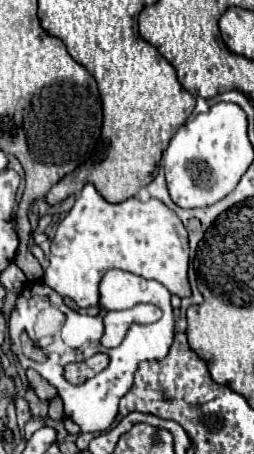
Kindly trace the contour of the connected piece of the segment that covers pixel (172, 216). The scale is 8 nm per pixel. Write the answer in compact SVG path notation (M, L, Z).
M87 184L77 196L71 212L57 228L43 282L61 296L75 300L79 308L97 308L98 283L111 268L157 280L171 290L171 294L185 298L191 296L187 266L187 230L173 210L153 198L149 202L129 198L119 204L109 204L93 184Z

